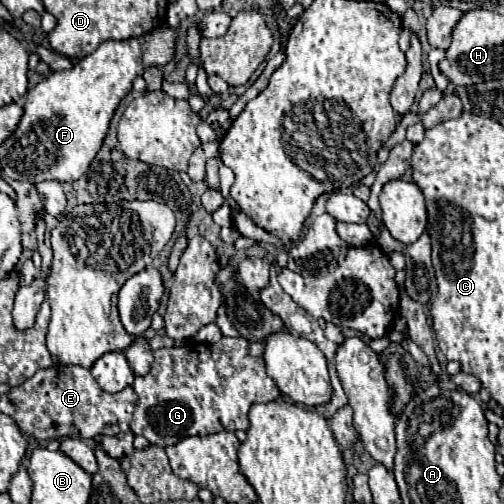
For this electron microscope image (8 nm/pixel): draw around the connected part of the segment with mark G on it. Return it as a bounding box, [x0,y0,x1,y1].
[131,338,281,446]

